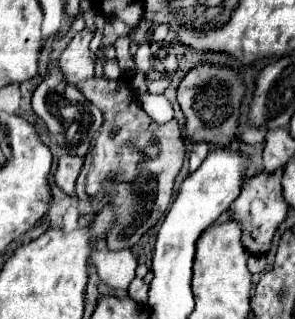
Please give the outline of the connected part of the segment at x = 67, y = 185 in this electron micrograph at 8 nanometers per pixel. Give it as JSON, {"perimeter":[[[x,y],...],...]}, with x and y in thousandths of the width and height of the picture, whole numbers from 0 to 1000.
{"perimeter":[[[210,486],[197,505],[197,530],[190,530],[190,574],[197,586],[231,605],[251,611],[251,586],[258,586],[258,555],[278,530],[278,492],[251,492],[251,486]]]}

